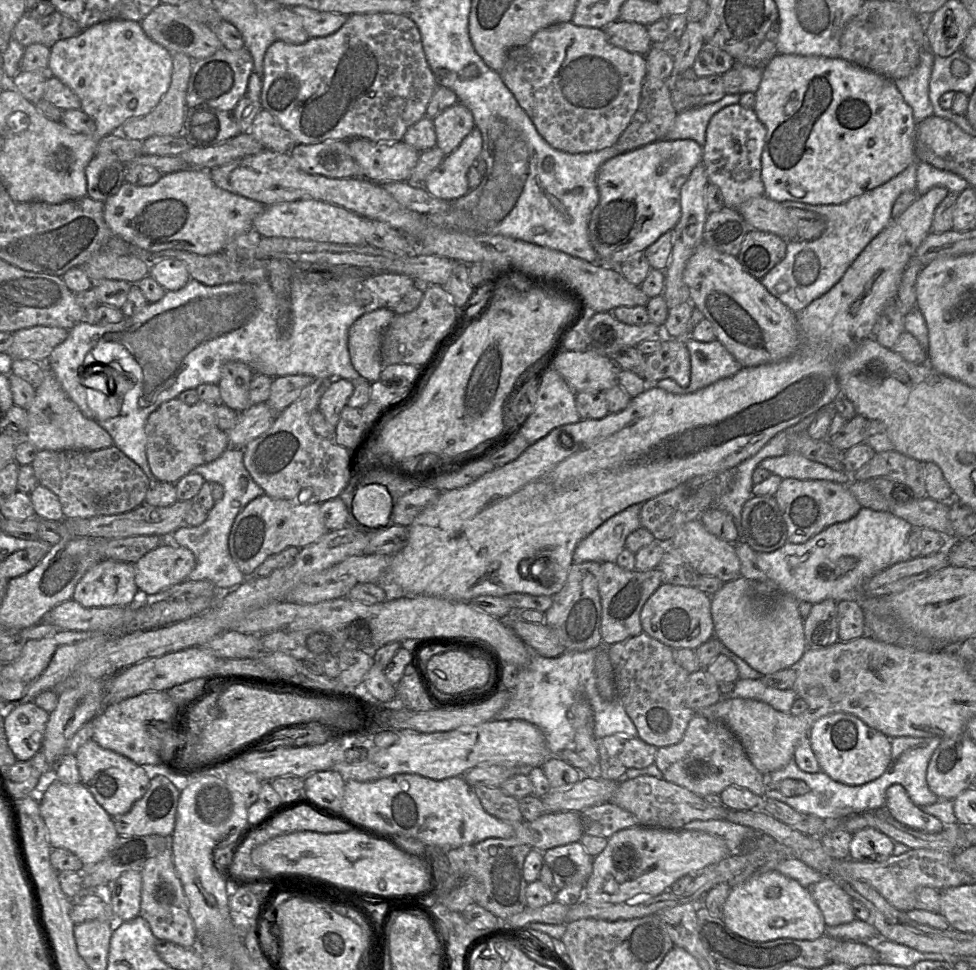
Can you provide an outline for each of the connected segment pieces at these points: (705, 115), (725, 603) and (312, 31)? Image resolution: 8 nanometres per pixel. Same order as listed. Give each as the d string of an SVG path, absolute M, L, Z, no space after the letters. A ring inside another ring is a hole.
M726 94L723 98L712 104L679 112L671 130L664 139L690 139L703 147L707 126L712 116L727 106L739 103L739 101L740 94Z
M743 577L725 582L722 588L711 596L711 614L714 637L719 639L731 652L745 661L762 676L793 667L807 649L804 622L799 612L799 601L792 595L784 594L772 604L761 599L751 599L751 581Z
M302 6L289 8L300 17L309 38L324 37L335 33L348 18L347 15L341 13L321 12Z

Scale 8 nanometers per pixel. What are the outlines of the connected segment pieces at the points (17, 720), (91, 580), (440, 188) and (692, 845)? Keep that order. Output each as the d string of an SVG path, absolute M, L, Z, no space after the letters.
M29 701L3 717L7 744L17 761L25 762L42 747L49 713Z
M104 559L80 577L71 599L91 608L130 606L139 597L133 564Z
M474 128L461 144L447 155L425 179L423 187L432 196L453 202L466 195L470 188L467 174L482 152L481 132Z
M638 825L608 838L605 849L593 859L584 897L601 903L623 903L641 896L656 896L680 877L695 875L731 855L725 840L695 830L667 830Z

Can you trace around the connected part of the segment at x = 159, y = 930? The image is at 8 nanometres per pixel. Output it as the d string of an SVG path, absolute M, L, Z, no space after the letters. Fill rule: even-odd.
M165 849L157 856L147 860L141 870L141 876L142 889L139 916L147 921L156 939L191 948L196 943L196 930L189 914L187 897L176 873L172 850Z

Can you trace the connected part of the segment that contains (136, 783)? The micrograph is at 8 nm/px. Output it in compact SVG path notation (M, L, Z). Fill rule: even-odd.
M92 739L85 742L78 749L75 758L80 775L80 783L111 817L128 812L148 788L149 777L142 766L121 754L102 748Z

